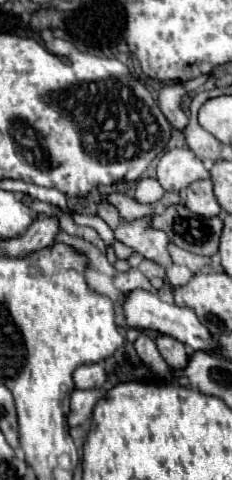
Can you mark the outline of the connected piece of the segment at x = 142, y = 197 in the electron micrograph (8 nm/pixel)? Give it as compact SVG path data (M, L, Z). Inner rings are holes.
M140 179L136 185L134 199L142 205L150 205L150 203L156 203L162 195L164 195L164 191L156 179Z

